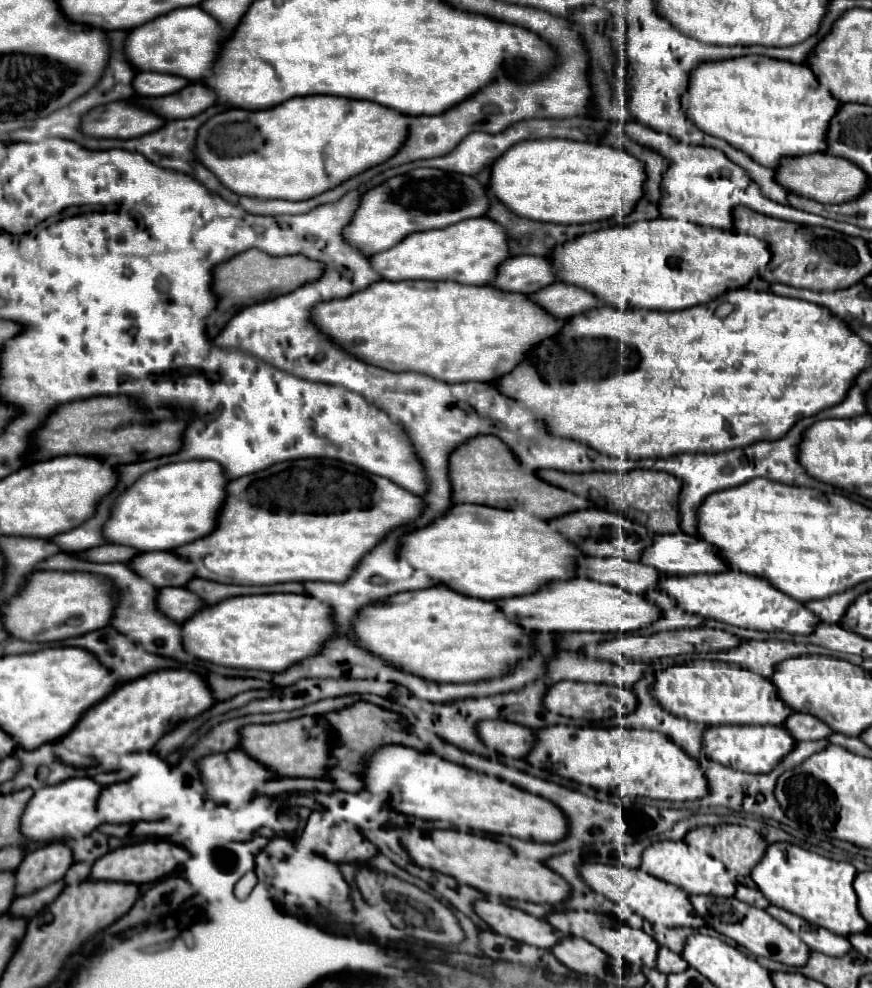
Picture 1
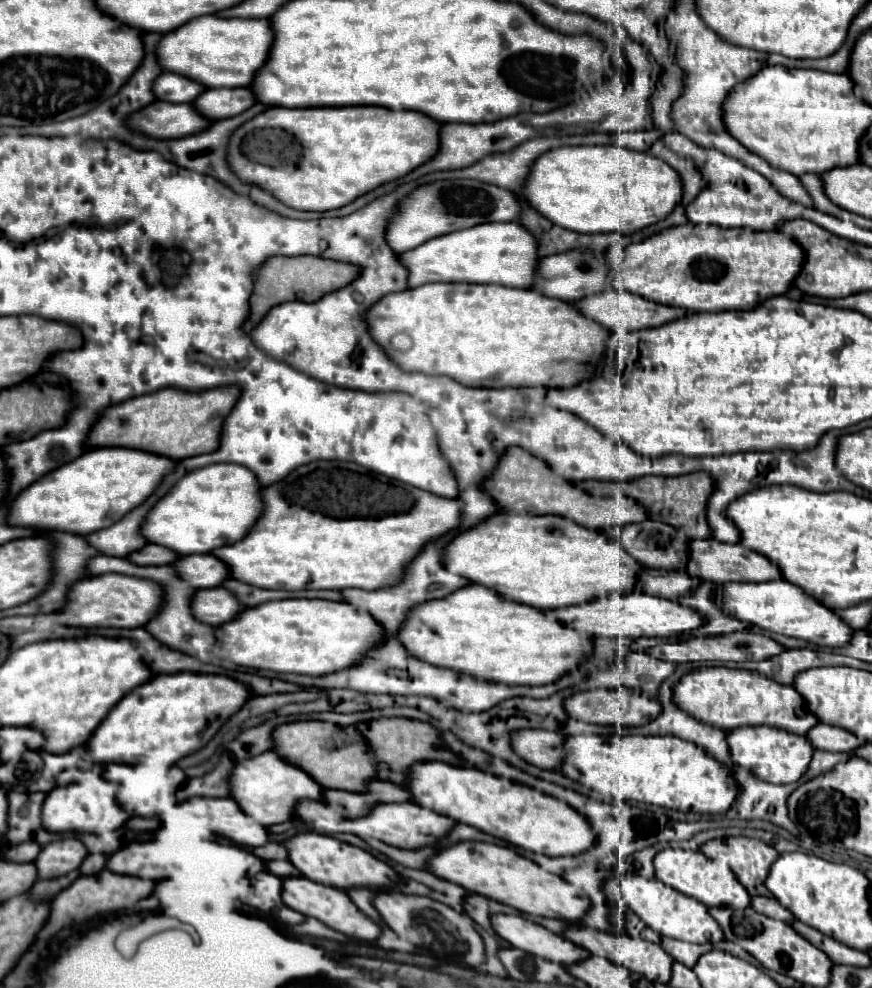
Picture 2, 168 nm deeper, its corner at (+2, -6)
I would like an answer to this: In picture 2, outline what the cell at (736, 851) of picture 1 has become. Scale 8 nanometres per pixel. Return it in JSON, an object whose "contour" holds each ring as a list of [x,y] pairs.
{"contour":[[[735,836],[711,840],[701,848],[701,852],[709,858],[725,858],[751,896],[771,896],[765,888],[765,878],[779,856],[773,846],[755,838]]]}

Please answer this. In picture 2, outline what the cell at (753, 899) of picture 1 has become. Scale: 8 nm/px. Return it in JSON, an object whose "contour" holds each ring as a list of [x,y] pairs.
{"contour":[[[755,896],[753,900],[751,900],[751,908],[753,910],[757,910],[759,914],[765,914],[765,916],[769,916],[769,918],[777,918],[777,920],[781,920],[781,922],[793,922],[795,920],[795,916],[781,904],[781,902],[777,902],[775,898],[767,898],[767,896]]]}

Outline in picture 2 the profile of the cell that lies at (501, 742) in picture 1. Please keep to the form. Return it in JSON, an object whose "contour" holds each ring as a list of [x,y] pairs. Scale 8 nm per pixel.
{"contour":[[[517,730],[517,734],[511,734],[511,742],[521,758],[545,770],[557,770],[565,758],[563,734],[549,730]]]}

